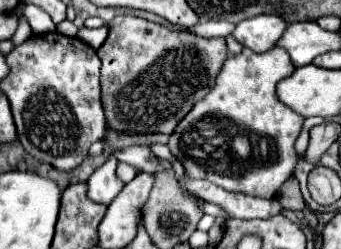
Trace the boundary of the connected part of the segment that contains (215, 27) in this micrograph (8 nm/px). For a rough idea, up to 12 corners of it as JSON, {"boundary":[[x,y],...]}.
{"boundary":[[196,23],[186,31],[200,37],[228,37],[232,23]]}

